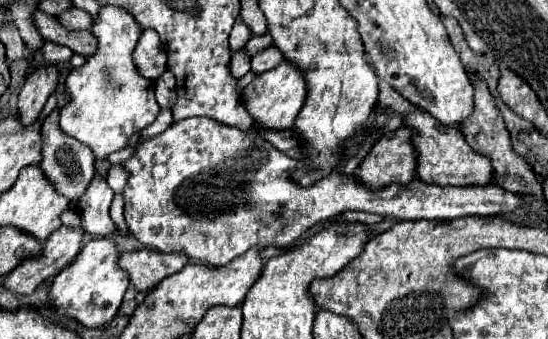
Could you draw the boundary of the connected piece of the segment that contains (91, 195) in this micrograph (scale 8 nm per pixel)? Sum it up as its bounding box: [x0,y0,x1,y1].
[75,173,115,237]

